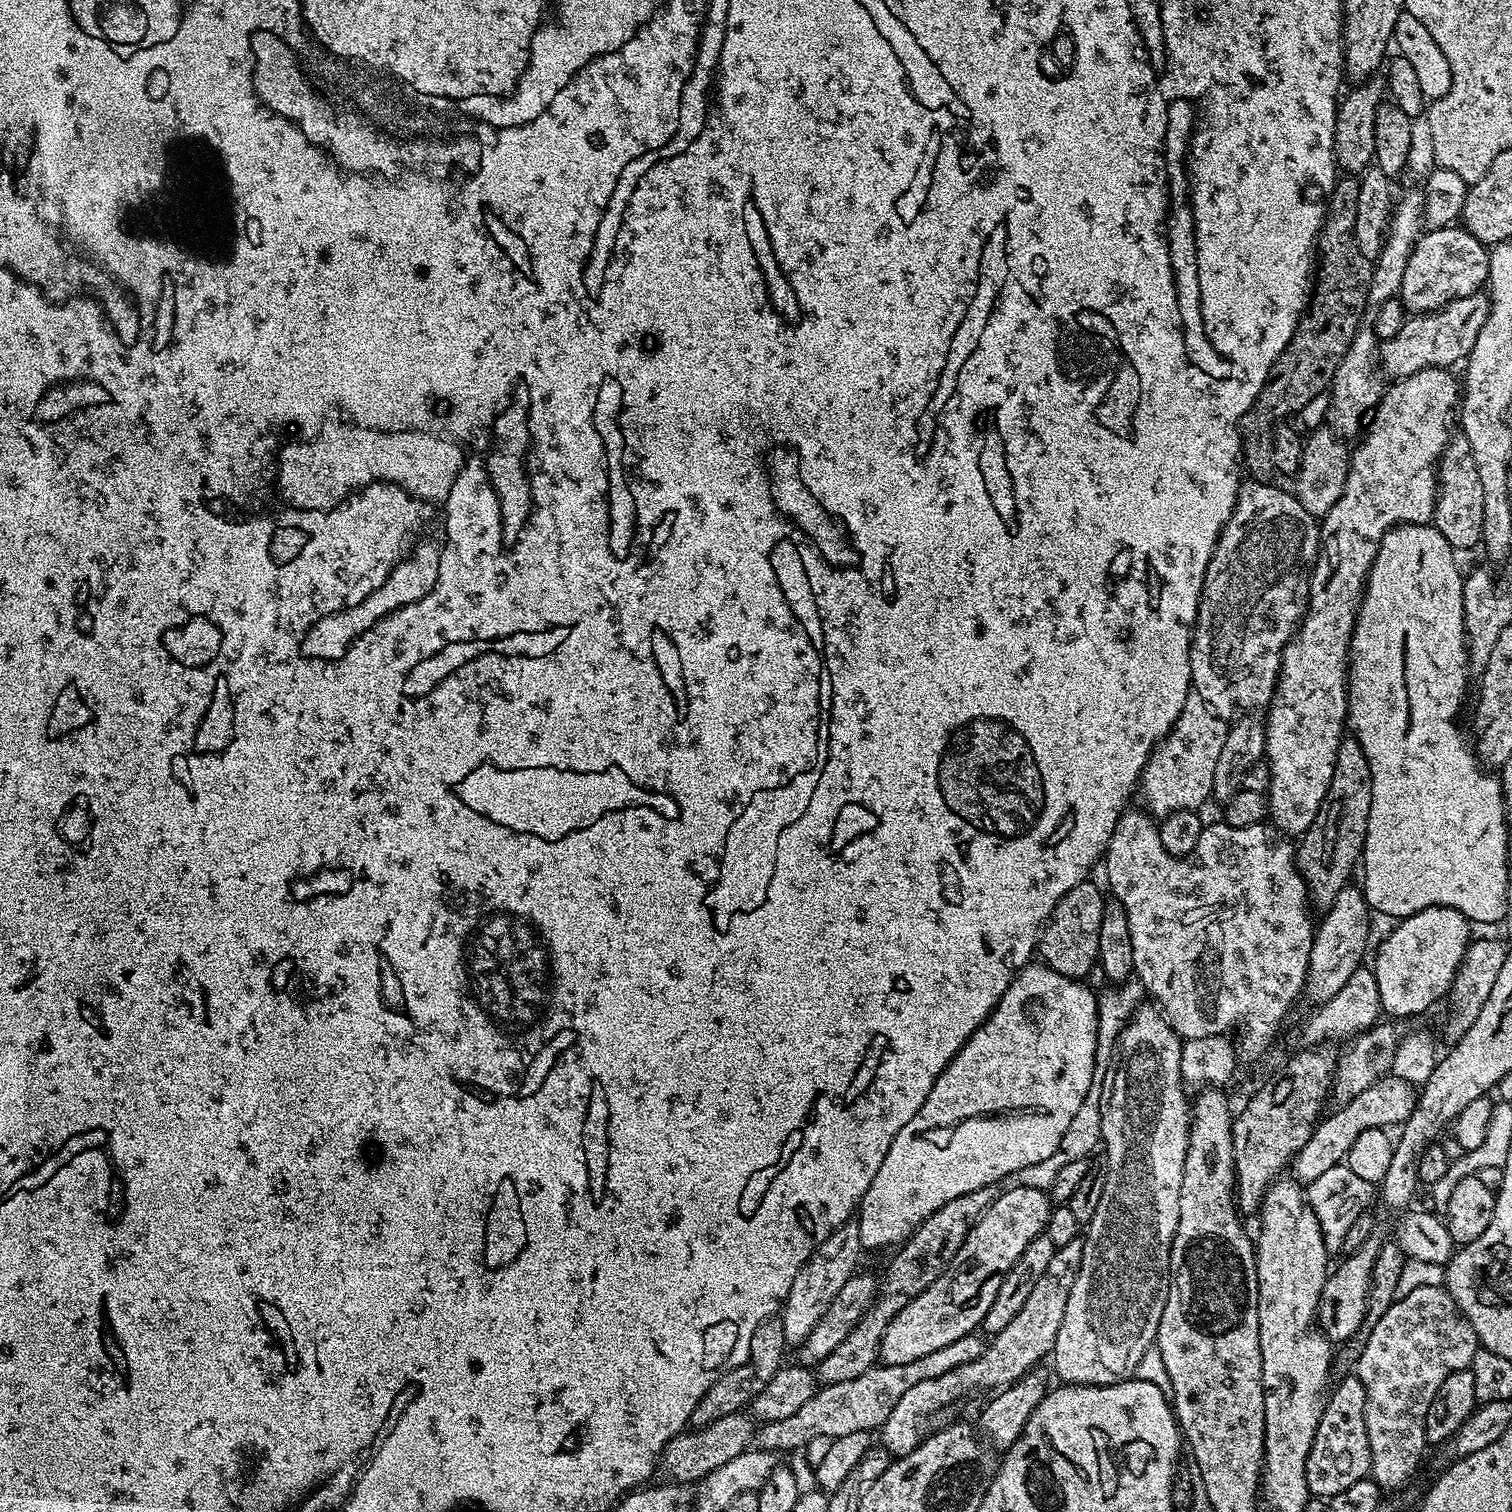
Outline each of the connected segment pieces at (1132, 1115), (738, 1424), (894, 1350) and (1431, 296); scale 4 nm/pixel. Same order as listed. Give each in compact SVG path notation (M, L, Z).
M1140 1005L1133 1011L1116 1042L1108 1067L1102 1073L1100 1085L1101 1136L1102 1151L1104 1150L1104 1168L1102 1175L1102 1199L1098 1202L1098 1210L1094 1210L1094 1218L1090 1218L1082 1239L1082 1260L1074 1286L1066 1301L1065 1314L1062 1317L1061 1328L1050 1355L1050 1368L1057 1381L1065 1384L1122 1384L1125 1380L1135 1377L1138 1362L1142 1362L1142 1354L1153 1347L1158 1334L1158 1322L1162 1320L1162 1310L1168 1297L1168 1267L1170 1266L1170 1250L1174 1242L1174 1234L1178 1230L1180 1217L1180 1195L1182 1194L1182 1170L1186 1166L1186 1150L1188 1149L1188 1130L1190 1127L1190 1100L1184 1097L1186 1085L1180 1079L1180 1063L1182 1062L1183 1041L1168 1024L1163 1013L1155 1005Z
M743 1411L726 1414L726 1418L718 1418L718 1422L710 1422L695 1430L685 1430L680 1435L672 1437L664 1447L664 1454L658 1461L659 1467L662 1472L664 1468L665 1474L668 1475L665 1477L669 1481L699 1482L714 1470L718 1470L718 1466L726 1466L726 1462L738 1458L738 1454L749 1451L753 1447L757 1431L757 1425L751 1415Z
M1012 1186L1009 1192L1001 1191L1000 1197L980 1214L980 1219L972 1227L970 1234L966 1234L958 1254L954 1254L944 1273L934 1282L930 1282L926 1290L908 1300L906 1306L898 1310L898 1314L894 1314L890 1326L886 1326L886 1334L882 1334L879 1363L902 1366L903 1363L915 1362L926 1354L934 1353L934 1350L949 1346L963 1336L975 1333L983 1325L986 1310L990 1310L990 1306L994 1306L994 1298L998 1298L998 1286L1002 1286L1002 1278L1006 1278L1014 1262L1018 1262L1022 1250L1026 1250L1026 1246L1030 1246L1030 1242L1036 1236L1045 1235L1053 1207L1049 1193L1042 1189Z
M1463 226L1425 231L1410 254L1398 299L1412 314L1437 312L1452 300L1481 291L1488 282L1489 249Z

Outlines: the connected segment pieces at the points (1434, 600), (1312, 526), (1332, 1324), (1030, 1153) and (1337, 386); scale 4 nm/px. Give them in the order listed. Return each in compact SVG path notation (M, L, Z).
M1431 523L1398 524L1391 528L1378 546L1372 568L1368 571L1368 583L1364 585L1364 599L1360 602L1360 613L1356 615L1356 625L1352 635L1352 650L1348 658L1348 718L1347 727L1351 735L1360 743L1370 762L1372 779L1372 805L1370 818L1366 822L1364 839L1364 901L1373 913L1403 918L1413 916L1427 908L1456 908L1473 925L1496 924L1503 921L1506 914L1506 886L1508 876L1508 832L1510 825L1504 817L1504 791L1499 775L1492 776L1482 767L1473 745L1468 744L1464 732L1455 724L1456 715L1464 704L1464 691L1468 688L1468 649L1464 639L1464 615L1462 614L1462 590L1464 576L1456 565L1457 553L1442 538L1442 534Z
M1259 478L1243 481L1236 495L1236 505L1216 543L1214 554L1206 566L1202 594L1196 611L1196 627L1192 630L1190 670L1192 688L1208 703L1212 713L1226 722L1241 714L1256 714L1267 709L1276 693L1284 647L1300 627L1308 606L1308 582L1312 568L1320 556L1320 524L1296 495L1276 500L1280 492L1275 483Z
M1373 1238L1362 1242L1362 1246L1351 1249L1348 1257L1328 1273L1328 1281L1322 1286L1320 1301L1316 1307L1315 1323L1333 1345L1339 1346L1348 1340L1360 1326L1365 1325L1368 1312L1368 1287L1372 1284L1374 1261L1378 1258L1381 1241Z
M1043 962L1028 963L1012 979L1006 994L1002 994L1002 998L988 1015L986 1022L982 1022L982 1026L974 1030L974 1034L962 1046L962 1050L958 1050L958 1054L946 1066L946 1070L942 1070L930 1094L926 1094L926 1102L922 1102L922 1110L918 1110L918 1114L914 1114L914 1118L910 1118L910 1122L906 1122L906 1126L902 1126L902 1130L894 1134L894 1142L890 1142L890 1150L886 1158L882 1158L882 1166L878 1166L878 1174L874 1174L874 1182L870 1182L870 1190L866 1190L866 1194L860 1199L860 1207L854 1216L858 1226L861 1249L888 1247L891 1249L893 1246L903 1244L922 1221L930 1218L930 1214L937 1212L946 1202L954 1198L962 1198L962 1194L982 1190L991 1184L999 1185L1000 1180L1006 1179L1007 1176L1015 1177L1023 1167L1042 1162L1058 1150L1059 1143L1062 1142L1063 1135L1070 1126L1071 1118L1077 1113L1082 1100L1086 1098L1087 1091L1094 1083L1094 1075L1097 1073L1095 1046L1098 1034L1098 1014L1096 1013L1098 996L1095 991L1092 993L1086 985L1087 983L1058 974Z
M1361 327L1350 342L1342 362L1338 362L1338 370L1334 370L1332 387L1328 398L1327 427L1337 436L1349 438L1359 437L1366 421L1375 412L1378 402L1384 397L1385 377L1378 363L1378 341L1371 327Z

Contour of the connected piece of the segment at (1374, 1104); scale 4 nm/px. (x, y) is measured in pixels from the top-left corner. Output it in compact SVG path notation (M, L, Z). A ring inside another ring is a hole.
M1391 1074L1383 1077L1374 1086L1358 1094L1348 1103L1337 1107L1330 1116L1325 1115L1313 1128L1310 1138L1290 1164L1293 1177L1304 1184L1316 1180L1325 1171L1343 1163L1356 1138L1368 1129L1391 1129L1399 1127L1412 1114L1417 1101L1415 1087Z

